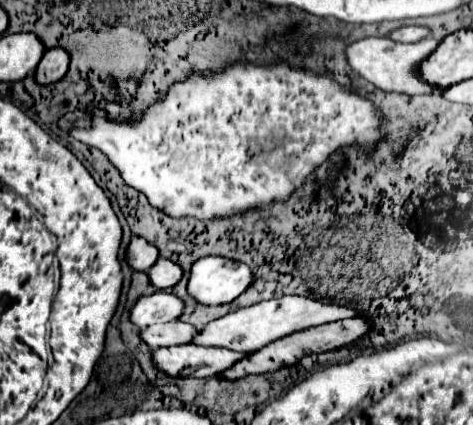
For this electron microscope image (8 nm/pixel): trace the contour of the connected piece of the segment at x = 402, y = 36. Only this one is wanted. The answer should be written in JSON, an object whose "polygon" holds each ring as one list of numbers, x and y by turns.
{"polygon":[[405,26,405,28,399,28,391,34,393,40,397,42,419,42,423,38,427,38,431,34,431,30,427,26]]}

